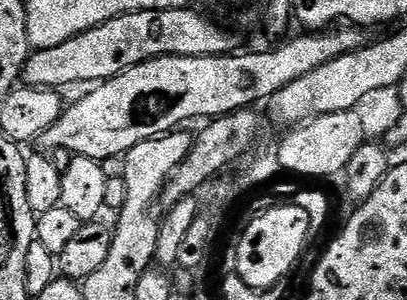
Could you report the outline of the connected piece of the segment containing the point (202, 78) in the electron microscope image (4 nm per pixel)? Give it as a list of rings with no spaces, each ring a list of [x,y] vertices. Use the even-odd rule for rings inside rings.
[[[328,26],[303,34],[307,36],[292,35],[276,43],[279,45],[272,52],[240,51],[230,56],[205,58],[162,56],[141,62],[92,87],[88,91],[92,92],[81,97],[72,108],[64,107],[57,122],[43,132],[41,144],[100,162],[108,162],[114,156],[122,158],[133,146],[174,132],[186,125],[183,124],[186,120],[229,116],[258,105],[258,100],[270,101],[277,90],[285,90],[289,82],[297,82],[309,70],[317,70],[317,66],[341,58],[341,54],[364,48],[369,36],[363,32],[366,31],[359,26]]]

